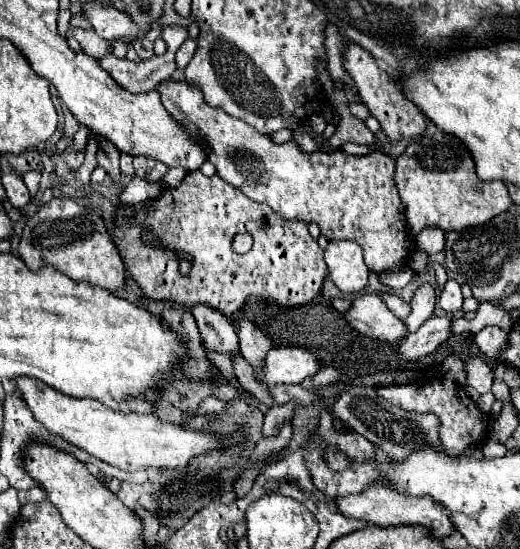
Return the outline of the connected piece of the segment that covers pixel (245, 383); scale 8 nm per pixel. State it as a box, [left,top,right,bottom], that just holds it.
[231,354,274,407]

